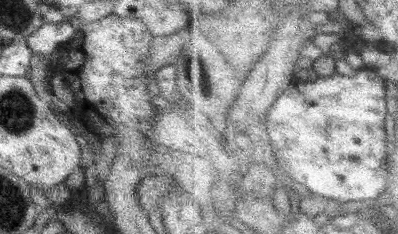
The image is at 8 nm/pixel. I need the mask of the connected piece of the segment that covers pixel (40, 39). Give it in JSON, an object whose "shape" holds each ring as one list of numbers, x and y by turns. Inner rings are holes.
{"shape":[[74,21,45,22,35,34,25,41,27,46,39,55,53,54,65,44,71,42,77,32]]}

